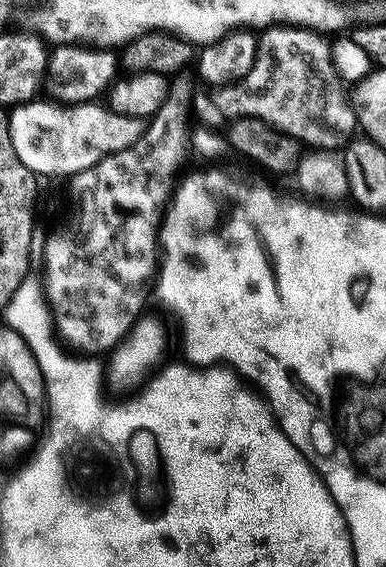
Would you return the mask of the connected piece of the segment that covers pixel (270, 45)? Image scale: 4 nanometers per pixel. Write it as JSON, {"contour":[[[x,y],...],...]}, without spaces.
{"contour":[[[282,24],[262,30],[258,43],[257,57],[249,75],[218,90],[215,102],[223,112],[224,118],[265,115],[265,120],[270,125],[287,132],[304,146],[334,150],[339,140],[342,142],[356,130],[357,122],[355,106],[349,100],[348,90],[338,89],[343,87],[337,84],[335,69],[328,63],[331,59],[331,41],[324,34],[316,33],[314,29]]]}

